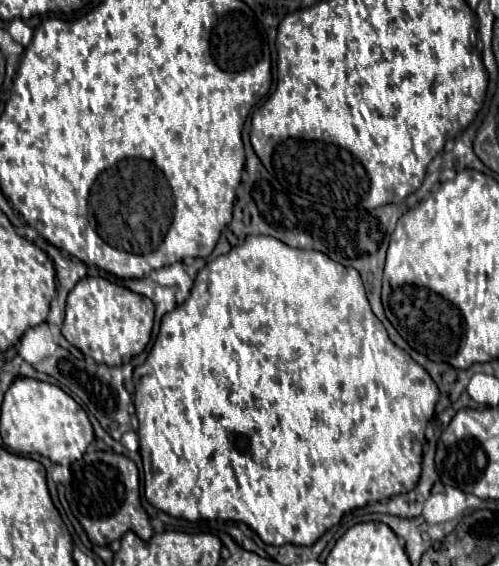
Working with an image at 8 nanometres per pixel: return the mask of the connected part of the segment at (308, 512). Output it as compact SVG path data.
M249 236L241 246L235 246L231 248L227 254L223 256L217 256L215 260L207 262L207 266L203 270L199 270L197 278L195 278L195 284L191 288L191 296L181 304L177 306L173 312L165 314L163 320L161 320L161 330L159 330L159 336L149 352L149 358L145 360L145 364L137 366L135 372L133 372L133 382L135 382L135 415L138 420L137 434L139 437L139 452L141 452L141 458L143 458L143 470L145 470L145 498L149 500L151 506L163 510L165 514L169 516L175 516L175 518L183 518L183 520L189 520L189 522L199 522L199 520L233 520L233 522L243 522L247 524L249 528L253 528L259 538L265 542L265 544L273 544L273 546L281 546L281 544L295 544L295 546L311 546L315 544L329 528L333 528L335 524L339 524L339 520L355 510L355 508L361 508L369 502L381 502L381 500L387 500L387 498L393 498L397 494L407 494L409 490L415 488L419 476L421 476L421 444L425 440L425 426L427 422L431 420L433 412L435 412L435 404L439 400L439 390L437 390L437 384L431 380L431 376L407 354L403 352L401 348L397 348L389 336L387 336L387 330L385 326L377 320L377 316L371 312L371 306L369 306L369 300L365 296L365 288L363 288L363 282L359 286L359 272L355 268L345 268L343 264L339 262L333 262L329 256L323 256L321 252L315 252L315 250L297 250L297 248L291 248L271 236Z

